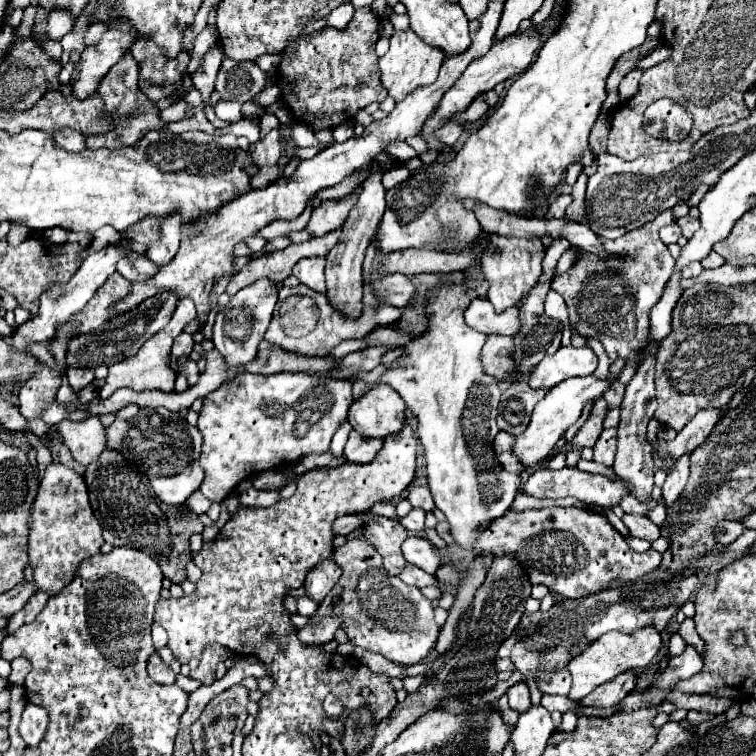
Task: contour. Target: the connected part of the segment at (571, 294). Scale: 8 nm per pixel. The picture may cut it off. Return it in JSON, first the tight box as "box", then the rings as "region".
{"box":[551,210,677,408],"region":[[[665,210],[655,220],[647,222],[647,226],[631,230],[617,240],[601,238],[605,250],[623,256],[623,260],[601,260],[595,254],[585,252],[583,258],[569,268],[569,272],[555,276],[551,284],[551,288],[565,298],[571,316],[571,326],[575,326],[575,330],[581,336],[601,340],[609,358],[627,358],[623,374],[619,374],[619,378],[611,382],[611,390],[603,392],[603,398],[609,408],[617,408],[623,400],[625,386],[633,378],[641,362],[643,350],[647,348],[651,306],[655,306],[655,302],[661,298],[663,286],[667,284],[667,278],[671,278],[673,274],[675,258],[661,242],[659,228],[673,224],[675,220],[677,218],[673,210]]]}

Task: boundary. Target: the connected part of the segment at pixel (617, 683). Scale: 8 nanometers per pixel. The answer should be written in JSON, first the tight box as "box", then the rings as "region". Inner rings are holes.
{"box":[581,672,637,706],"region":[[[623,672],[617,678],[611,678],[609,682],[603,682],[601,686],[597,686],[597,690],[593,690],[589,696],[585,696],[581,700],[583,706],[617,706],[629,692],[633,692],[633,688],[637,686],[637,672]]]}

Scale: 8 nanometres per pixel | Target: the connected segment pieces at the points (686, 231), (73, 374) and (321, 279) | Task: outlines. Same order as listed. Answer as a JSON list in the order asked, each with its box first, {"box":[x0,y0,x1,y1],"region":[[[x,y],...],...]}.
[{"box":[677,216,699,240],"region":[[[683,216],[677,220],[679,228],[683,230],[683,236],[689,240],[697,230],[699,230],[699,220],[697,218],[691,218],[691,216]]]},{"box":[67,368,95,390],"region":[[[67,368],[67,380],[73,390],[83,390],[89,382],[93,382],[95,372],[91,368]]]},{"box":[293,258,325,292],"region":[[[305,258],[305,260],[299,260],[295,264],[293,274],[307,288],[311,288],[315,292],[325,292],[325,274],[323,274],[323,268],[325,268],[325,258]]]}]

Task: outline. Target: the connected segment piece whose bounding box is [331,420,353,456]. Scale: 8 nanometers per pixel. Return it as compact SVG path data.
M345 420L343 426L339 426L339 430L335 432L335 436L333 436L333 440L331 440L331 452L333 452L335 456L341 456L341 454L343 454L343 446L345 446L351 430L353 430L351 422Z

